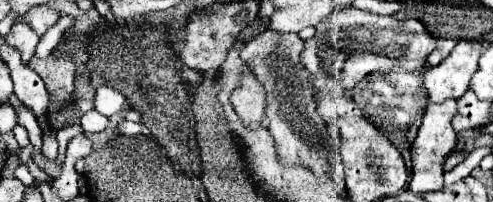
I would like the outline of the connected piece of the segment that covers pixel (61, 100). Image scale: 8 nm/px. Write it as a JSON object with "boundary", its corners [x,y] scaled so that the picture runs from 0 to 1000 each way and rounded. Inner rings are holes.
{"boundary":[[[99,267],[91,297],[63,287],[59,327],[87,386],[91,436],[99,455],[99,545],[116,554],[144,495],[148,455],[148,386],[152,386],[152,317],[132,287],[116,287]]]}

